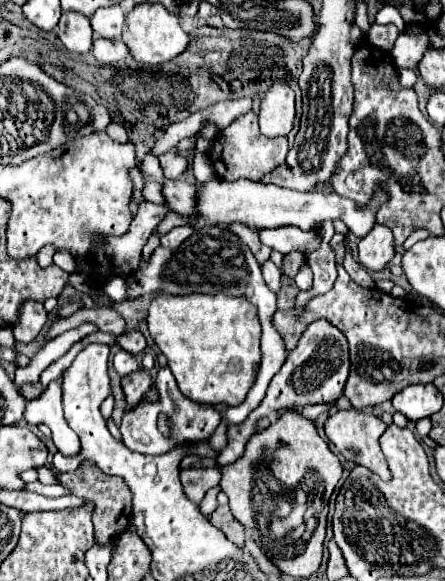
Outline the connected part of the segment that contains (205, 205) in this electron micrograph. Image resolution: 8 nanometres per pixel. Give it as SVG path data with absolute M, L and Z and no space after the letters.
M211 180L203 184L199 198L197 198L197 210L199 218L191 218L189 224L193 224L197 230L207 226L207 224L233 224L233 222L243 222L251 228L263 230L263 228L279 228L279 226L297 226L301 230L311 230L313 226L323 224L325 220L343 220L355 236L363 238L373 224L375 224L375 214L379 206L387 200L383 190L377 190L373 202L365 208L357 206L353 200L343 198L335 192L321 194L321 192L295 192L279 186L267 186L261 182L251 182L251 180Z

